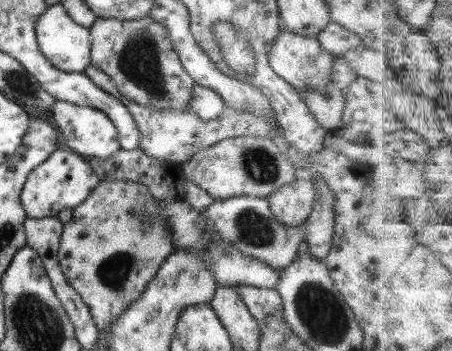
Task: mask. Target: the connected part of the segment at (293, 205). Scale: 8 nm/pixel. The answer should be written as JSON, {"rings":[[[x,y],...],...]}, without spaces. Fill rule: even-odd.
{"rings":[[[299,176],[293,183],[275,190],[267,200],[278,222],[283,226],[300,227],[314,210],[317,198],[311,180]]]}

